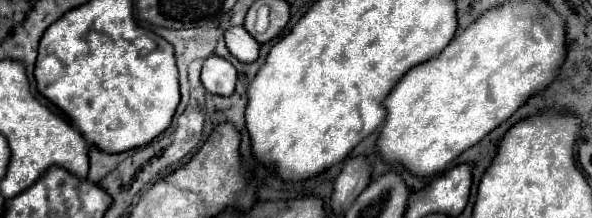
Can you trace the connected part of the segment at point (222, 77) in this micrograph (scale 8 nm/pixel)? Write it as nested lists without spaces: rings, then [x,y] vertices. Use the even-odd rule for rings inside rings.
[[[209,55],[203,63],[201,83],[205,85],[205,89],[209,93],[231,95],[235,91],[235,83],[237,83],[237,71],[227,59]]]

